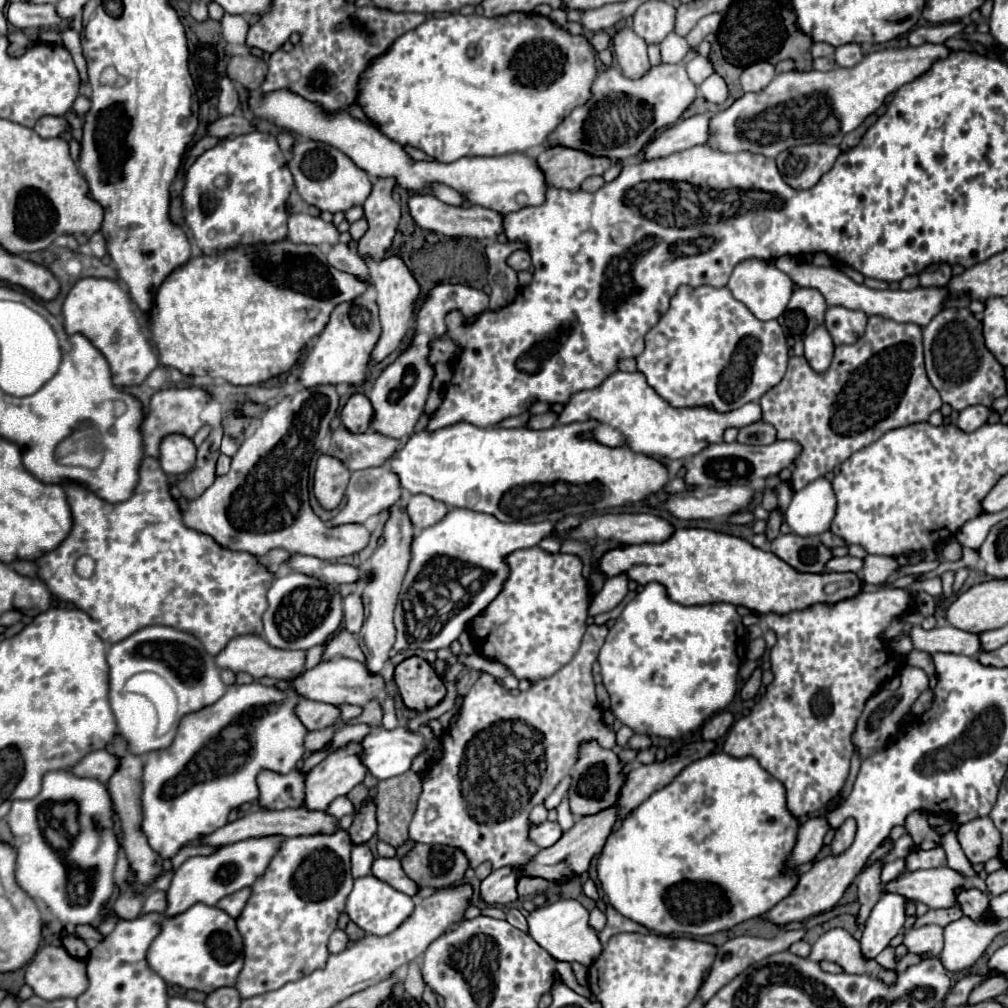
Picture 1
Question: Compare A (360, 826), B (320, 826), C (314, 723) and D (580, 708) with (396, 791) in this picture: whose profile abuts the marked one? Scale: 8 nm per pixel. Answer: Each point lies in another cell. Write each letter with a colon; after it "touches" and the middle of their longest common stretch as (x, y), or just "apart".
A: touches (375, 815)
B: apart
C: apart
D: touches (416, 806)

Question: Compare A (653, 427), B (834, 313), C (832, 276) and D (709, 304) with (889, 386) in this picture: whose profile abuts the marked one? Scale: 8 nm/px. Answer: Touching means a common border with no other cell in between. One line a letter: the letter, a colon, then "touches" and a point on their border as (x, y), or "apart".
A: touches (761, 410)
B: touches (858, 339)
C: touches (896, 320)
D: touches (778, 383)

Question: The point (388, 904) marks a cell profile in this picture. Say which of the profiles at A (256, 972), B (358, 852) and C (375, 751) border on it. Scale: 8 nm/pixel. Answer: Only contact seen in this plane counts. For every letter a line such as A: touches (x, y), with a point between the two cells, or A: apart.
A: touches (350, 891)
B: touches (362, 876)
C: apart

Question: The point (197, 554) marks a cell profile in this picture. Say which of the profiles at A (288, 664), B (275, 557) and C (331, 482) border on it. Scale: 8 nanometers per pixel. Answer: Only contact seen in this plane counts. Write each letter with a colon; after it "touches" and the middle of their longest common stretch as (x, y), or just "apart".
A: touches (237, 636)
B: touches (265, 567)
C: apart

